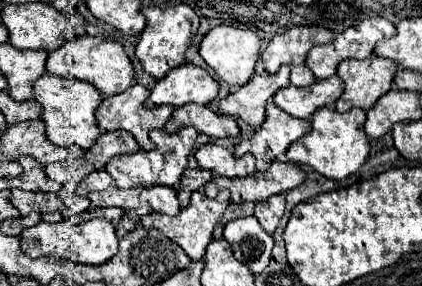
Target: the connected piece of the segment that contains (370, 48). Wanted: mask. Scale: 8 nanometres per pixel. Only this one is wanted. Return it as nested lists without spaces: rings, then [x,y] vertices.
[[[366,19],[356,27],[350,27],[334,37],[328,45],[312,47],[308,53],[308,69],[316,79],[330,79],[336,75],[336,67],[344,59],[366,59],[374,53],[374,45],[380,39],[390,39],[396,35],[396,27],[384,19]]]

